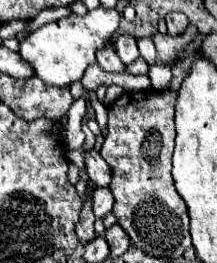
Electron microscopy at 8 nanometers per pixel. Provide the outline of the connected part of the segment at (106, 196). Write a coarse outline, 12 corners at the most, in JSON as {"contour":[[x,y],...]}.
{"contour":[[108,188],[94,190],[94,214],[104,218],[114,206]]}

